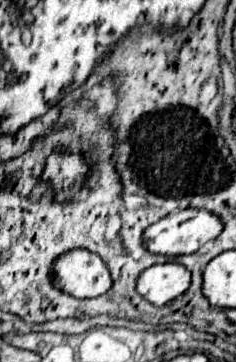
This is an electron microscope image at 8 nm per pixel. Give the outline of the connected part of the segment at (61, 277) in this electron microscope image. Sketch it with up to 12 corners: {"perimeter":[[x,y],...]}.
{"perimeter":[[74,248],[52,264],[52,280],[74,298],[112,286],[102,258]]}

